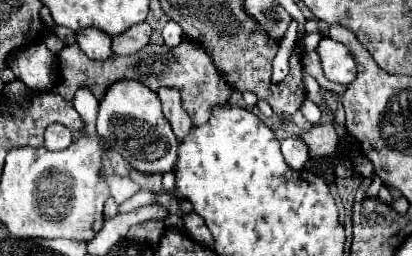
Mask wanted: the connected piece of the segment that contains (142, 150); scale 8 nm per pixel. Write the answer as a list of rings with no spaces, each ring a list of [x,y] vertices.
[[[120,80],[108,88],[104,100],[100,102],[96,130],[118,154],[130,162],[132,168],[140,170],[142,174],[166,174],[176,166],[180,140],[164,118],[156,92],[148,90],[140,82]]]

